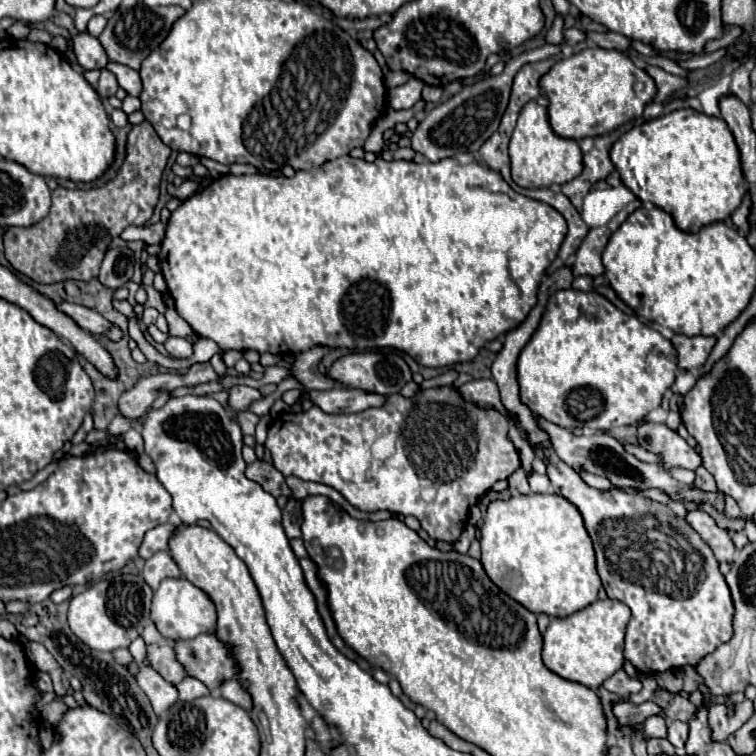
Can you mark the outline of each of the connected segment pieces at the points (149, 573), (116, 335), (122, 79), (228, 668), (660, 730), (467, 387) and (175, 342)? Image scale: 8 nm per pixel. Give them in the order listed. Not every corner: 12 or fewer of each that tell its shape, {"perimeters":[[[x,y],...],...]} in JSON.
{"perimeters":[[[170,553],[146,561],[142,577],[156,591],[162,579],[178,579],[180,569]],[[58,303],[82,329],[104,335],[110,341],[122,339],[122,329],[100,313],[74,305]],[[108,63],[128,95],[140,95],[140,73],[126,65]],[[210,633],[176,641],[188,675],[216,693],[236,677],[226,645]],[[650,717],[644,725],[644,739],[664,739],[666,723]],[[476,379],[460,387],[462,397],[478,407],[502,409],[498,385]],[[168,337],[164,343],[172,357],[192,357],[192,345],[182,337]]]}

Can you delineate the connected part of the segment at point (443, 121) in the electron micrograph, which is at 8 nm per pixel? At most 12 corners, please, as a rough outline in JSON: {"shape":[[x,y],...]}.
{"shape":[[548,43],[464,87],[416,127],[432,163],[476,153],[500,125],[516,71],[558,55]]}

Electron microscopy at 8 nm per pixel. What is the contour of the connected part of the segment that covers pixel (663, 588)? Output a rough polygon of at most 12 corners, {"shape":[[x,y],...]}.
{"shape":[[554,453],[636,671],[734,637],[710,545],[668,505],[598,491]]}

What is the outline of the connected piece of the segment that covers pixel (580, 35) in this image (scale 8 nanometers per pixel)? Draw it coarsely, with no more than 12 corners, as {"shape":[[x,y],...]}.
{"shape":[[576,27],[564,31],[566,43],[574,47],[578,41],[586,41],[586,31]]}

